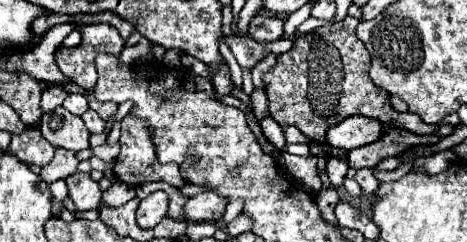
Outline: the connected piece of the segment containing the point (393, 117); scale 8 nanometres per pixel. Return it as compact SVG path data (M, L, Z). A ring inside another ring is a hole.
M345 16L341 22L331 22L317 28L313 34L317 42L321 42L321 54L309 54L307 46L299 46L299 38L293 40L293 48L277 58L277 64L263 76L267 100L269 100L269 116L281 124L297 126L305 136L317 142L325 142L325 130L337 124L347 116L361 114L377 118L381 124L401 124L401 128L415 134L435 134L437 124L425 124L417 114L399 114L391 110L385 102L387 92L377 88L369 78L371 58L363 42L355 36L357 18ZM295 62L295 64L291 64Z

